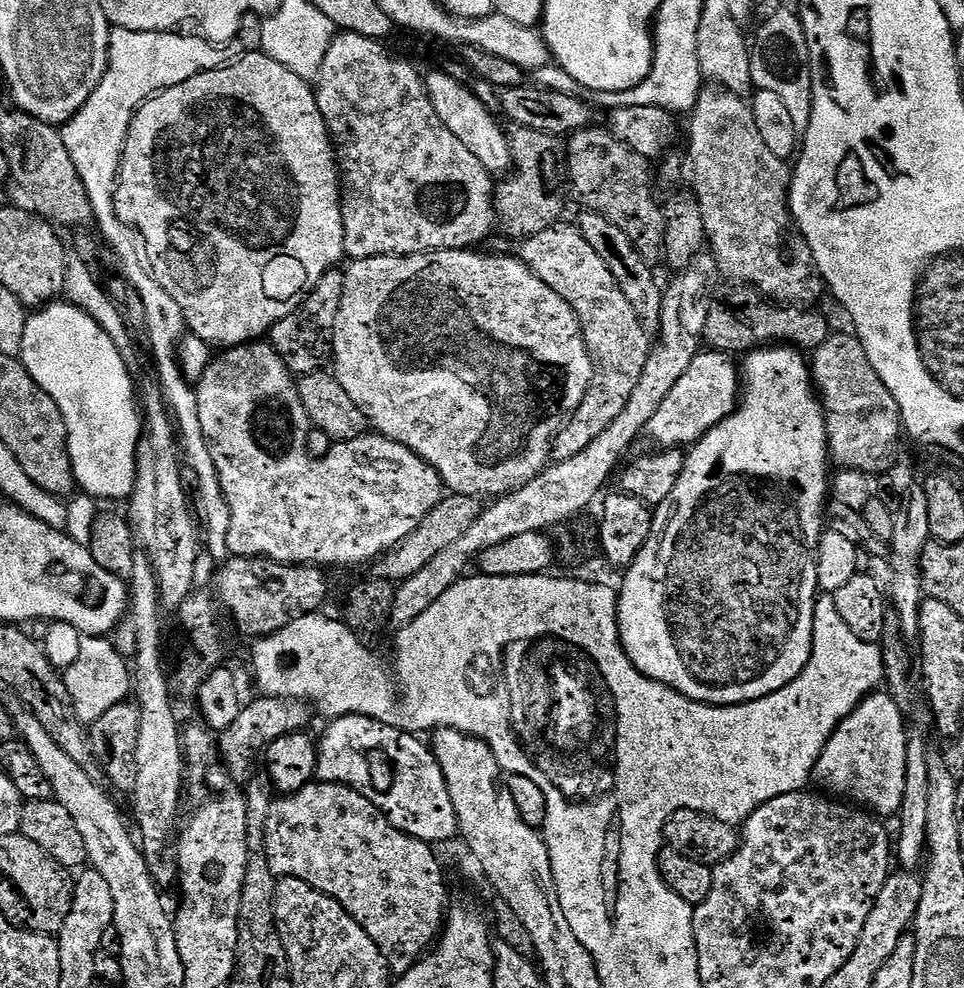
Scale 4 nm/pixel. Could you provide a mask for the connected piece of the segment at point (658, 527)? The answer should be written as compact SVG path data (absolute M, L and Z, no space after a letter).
M748 364L742 368L743 392L735 412L702 439L687 449L684 469L670 494L655 505L652 533L636 561L623 573L624 585L619 585L616 601L616 621L620 627L620 645L630 662L643 676L662 682L678 694L703 704L745 704L766 694L782 690L810 662L814 634L814 606L818 599L818 572L816 548L825 531L825 507L830 500L830 457L828 454L828 427L824 410L814 387L812 370L804 364Z

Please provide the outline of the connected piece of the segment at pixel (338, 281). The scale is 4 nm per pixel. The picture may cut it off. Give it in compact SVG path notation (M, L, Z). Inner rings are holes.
M334 267L314 286L314 290L304 297L286 318L282 318L270 333L270 343L279 356L284 359L288 371L297 377L314 374L329 367L332 360L332 335L338 322L338 306L342 306L344 272Z

